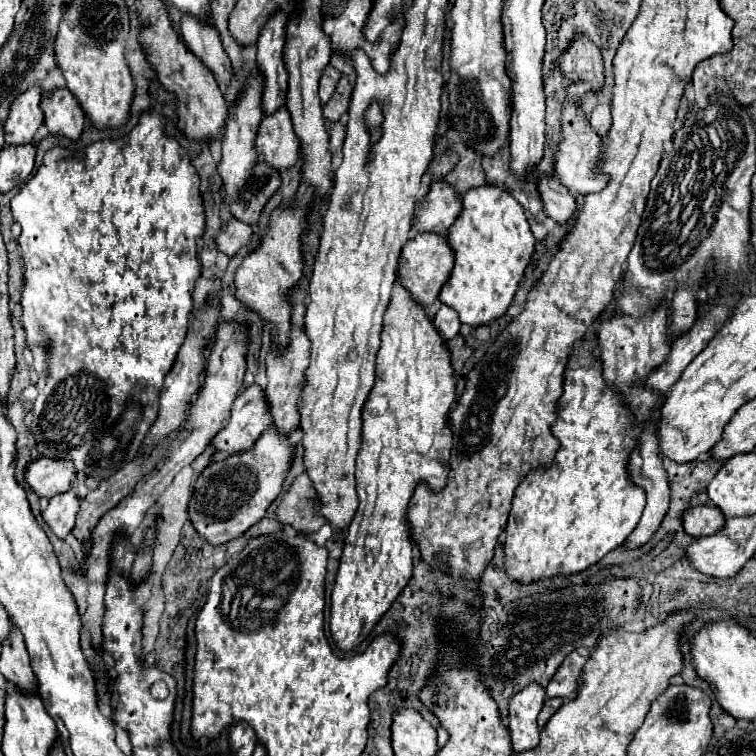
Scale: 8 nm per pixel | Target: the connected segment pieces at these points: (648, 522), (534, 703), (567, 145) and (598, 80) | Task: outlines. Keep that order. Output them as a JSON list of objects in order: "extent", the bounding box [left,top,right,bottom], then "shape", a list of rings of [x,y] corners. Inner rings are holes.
[{"extent":[626,431,670,547],"shape":[[[646,431],[646,435],[642,435],[642,443],[634,449],[634,455],[630,455],[630,475],[634,477],[634,483],[638,483],[640,487],[646,489],[648,495],[648,505],[644,509],[644,515],[638,523],[638,527],[634,529],[634,533],[630,535],[630,539],[626,541],[626,547],[640,547],[644,545],[650,535],[658,529],[664,513],[668,511],[668,503],[670,503],[670,489],[668,489],[668,475],[662,467],[662,457],[660,457],[660,445],[658,439],[654,435],[654,431]]]},{"extent":[508,683,546,751],"shape":[[[530,683],[510,699],[508,729],[514,751],[526,751],[538,745],[540,729],[536,717],[544,705],[544,697],[546,697],[546,689],[538,683]]]},{"extent":[554,105,610,195],"shape":[[[564,105],[562,129],[564,129],[564,139],[562,139],[560,149],[554,157],[556,177],[572,193],[578,193],[578,195],[588,195],[588,193],[602,191],[606,187],[606,183],[610,181],[610,175],[604,175],[604,173],[598,171],[598,159],[602,157],[602,139],[592,131],[590,123],[580,115],[580,111],[574,105]]]},{"extent":[560,33,604,93],"shape":[[[578,33],[568,49],[560,55],[560,69],[568,83],[586,81],[590,89],[600,93],[604,87],[604,61],[598,45],[594,45],[586,35]],[[582,65],[582,67],[576,67]],[[576,75],[576,77],[574,77]]]}]

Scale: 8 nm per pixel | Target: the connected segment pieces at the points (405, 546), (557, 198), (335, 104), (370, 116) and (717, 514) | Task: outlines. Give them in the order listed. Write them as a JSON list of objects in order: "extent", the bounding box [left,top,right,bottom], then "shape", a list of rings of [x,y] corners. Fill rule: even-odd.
[{"extent":[330,283,454,651],"shape":[[[394,283],[392,301],[384,315],[382,345],[376,359],[376,385],[368,395],[368,401],[362,411],[362,447],[356,457],[356,491],[360,505],[348,533],[344,539],[344,553],[340,559],[340,569],[336,575],[336,585],[332,591],[332,609],[330,609],[330,629],[340,645],[348,651],[360,645],[366,635],[374,629],[378,619],[390,607],[390,603],[400,595],[402,587],[412,575],[412,533],[408,523],[408,503],[414,495],[418,481],[426,481],[434,487],[446,481],[450,471],[448,459],[452,449],[450,429],[446,413],[454,403],[454,371],[450,365],[450,351],[440,339],[438,331],[432,327],[426,311],[416,305],[406,289],[400,283]]]},{"extent":[540,177,576,225],"shape":[[[554,177],[540,179],[540,195],[544,199],[546,213],[558,225],[568,225],[576,213],[576,197]]]},{"extent":[324,75,352,121],"shape":[[[342,75],[342,79],[338,81],[336,93],[332,95],[332,99],[324,105],[324,117],[328,117],[330,121],[338,121],[346,111],[348,111],[348,101],[352,95],[352,85],[348,75]]]},{"extent":[366,103,382,141],"shape":[[[374,103],[368,111],[366,111],[366,123],[370,125],[370,133],[372,133],[372,141],[376,141],[376,137],[380,135],[380,121],[382,121],[382,113],[380,107]]]},{"extent":[682,503,726,537],"shape":[[[710,503],[702,505],[702,507],[686,509],[682,513],[682,525],[684,525],[686,533],[692,537],[706,537],[706,535],[714,535],[714,533],[722,531],[726,517],[718,509],[720,507],[714,507]]]}]

